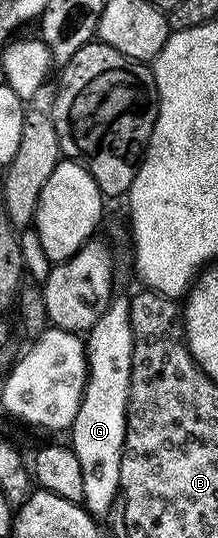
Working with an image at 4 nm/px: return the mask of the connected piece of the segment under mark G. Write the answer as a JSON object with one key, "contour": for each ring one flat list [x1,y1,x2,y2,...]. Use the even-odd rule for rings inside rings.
{"contour":[[118,301,111,302,109,308,96,321,96,325,90,328,84,339,86,345,86,353,88,356,88,370,86,373,86,388,82,390,82,404,78,406,78,412,74,418,74,426,69,428,69,442,72,444,72,449,76,453,76,457,80,461,80,469,84,473,84,497,82,503,87,511,95,517,106,515,110,511,110,506,114,503,114,498,119,498,120,495,120,465,122,464,122,447,126,443,126,408,130,405,130,370,132,369,132,355,134,353,134,335,130,329,130,313,125,306,122,307]]}

